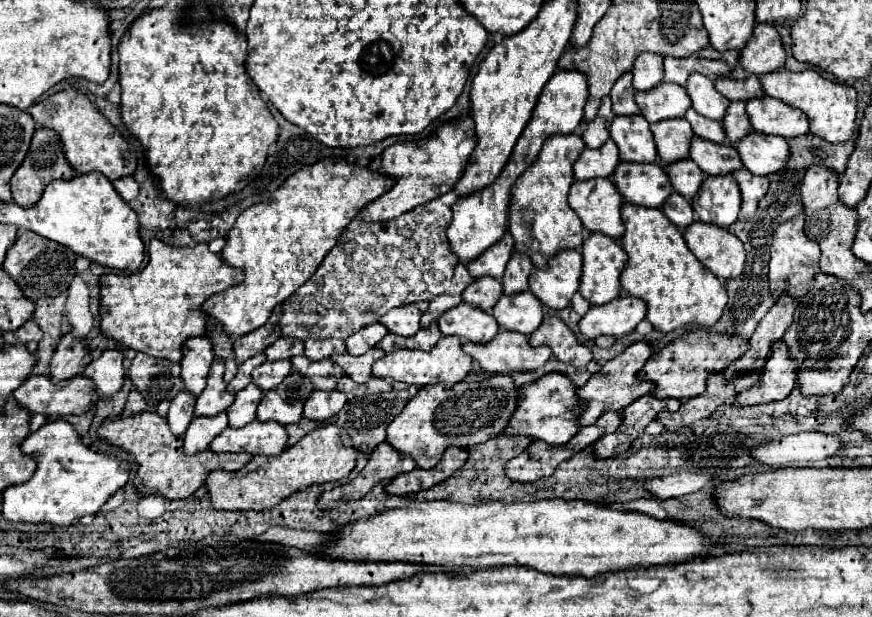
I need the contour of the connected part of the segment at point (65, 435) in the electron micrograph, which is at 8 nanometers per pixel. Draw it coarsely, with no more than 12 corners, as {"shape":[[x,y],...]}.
{"shape":[[65,420],[21,444],[31,480],[3,492],[11,522],[71,526],[129,480],[131,464]]}

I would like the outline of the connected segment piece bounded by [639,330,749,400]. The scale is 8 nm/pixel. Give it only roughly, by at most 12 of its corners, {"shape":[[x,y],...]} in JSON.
{"shape":[[691,330],[649,358],[639,378],[657,398],[703,394],[709,374],[749,350],[749,338]]}

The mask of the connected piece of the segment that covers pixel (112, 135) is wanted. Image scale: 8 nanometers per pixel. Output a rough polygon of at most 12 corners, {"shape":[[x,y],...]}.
{"shape":[[81,90],[29,108],[79,174],[135,172],[137,154]]}

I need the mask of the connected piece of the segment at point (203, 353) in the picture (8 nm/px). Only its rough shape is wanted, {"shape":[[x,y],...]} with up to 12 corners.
{"shape":[[207,336],[183,346],[181,378],[185,390],[201,394],[213,364]]}

